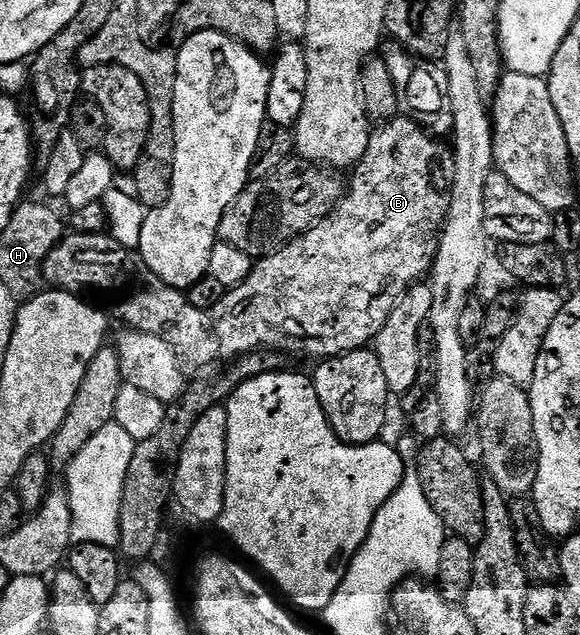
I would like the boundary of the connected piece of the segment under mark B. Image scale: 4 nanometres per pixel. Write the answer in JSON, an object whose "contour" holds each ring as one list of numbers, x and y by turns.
{"contour":[[397,117,381,122,377,127,380,128,377,131,375,128,369,134,366,153,351,172,351,175,353,174,352,183,350,179,344,197,336,204,335,209,324,219,313,222,311,229,304,232,304,234,287,240,279,251,273,251,271,255,263,256,253,266,250,277,246,277,246,281,242,281,242,285,225,290,224,296,218,301,218,305,214,305,210,309,194,309,194,305,190,305,187,294,179,287,166,285,166,281,159,279,144,264,143,259,140,258,135,250,112,245,109,251,100,251,100,240,102,239,99,234,65,234,58,246,46,257,44,262,44,282,49,288,73,293,84,293,87,287,92,291,116,291,120,287,120,275,129,275,132,278,132,296,129,297,128,304,124,307,124,319,128,322,125,324,131,330,150,333,154,337,162,337,162,341,166,341,166,345,170,345,170,349,174,349,181,367,188,373,196,373,201,369,211,368,208,367,211,363,220,363,223,359,228,359,227,361,235,360,239,356,247,355,249,351,260,348,275,349,280,353,293,351,296,355,300,355,305,351,308,355,320,355,319,357,331,357,346,351,359,351,367,348,375,340,376,335,382,329,382,325,386,325,386,317,390,317,396,300,402,298,408,292,409,287,421,282,431,272,432,263,436,259,436,250,440,244,440,233,444,225,444,218,448,216,450,183,446,177,451,177,454,173,454,157,449,144,441,141,439,138,430,137,429,132,425,131,416,120,407,117]]}

